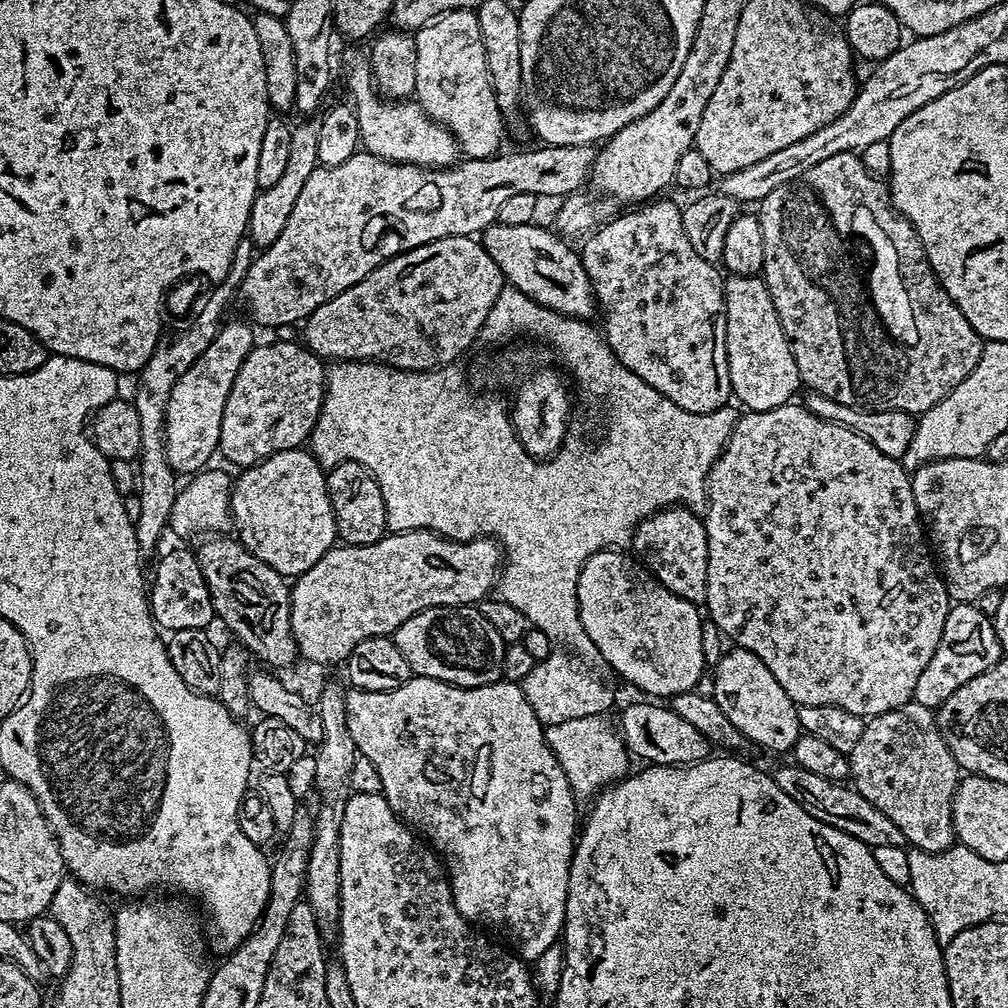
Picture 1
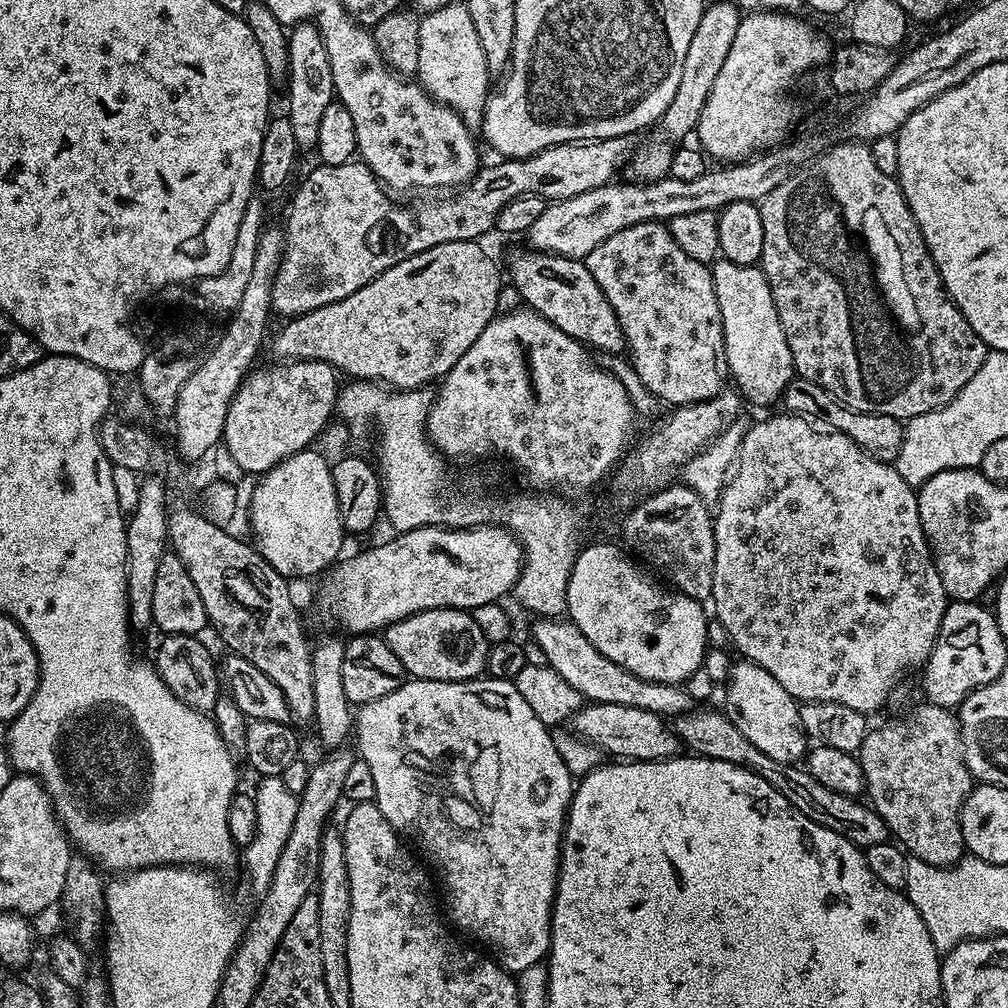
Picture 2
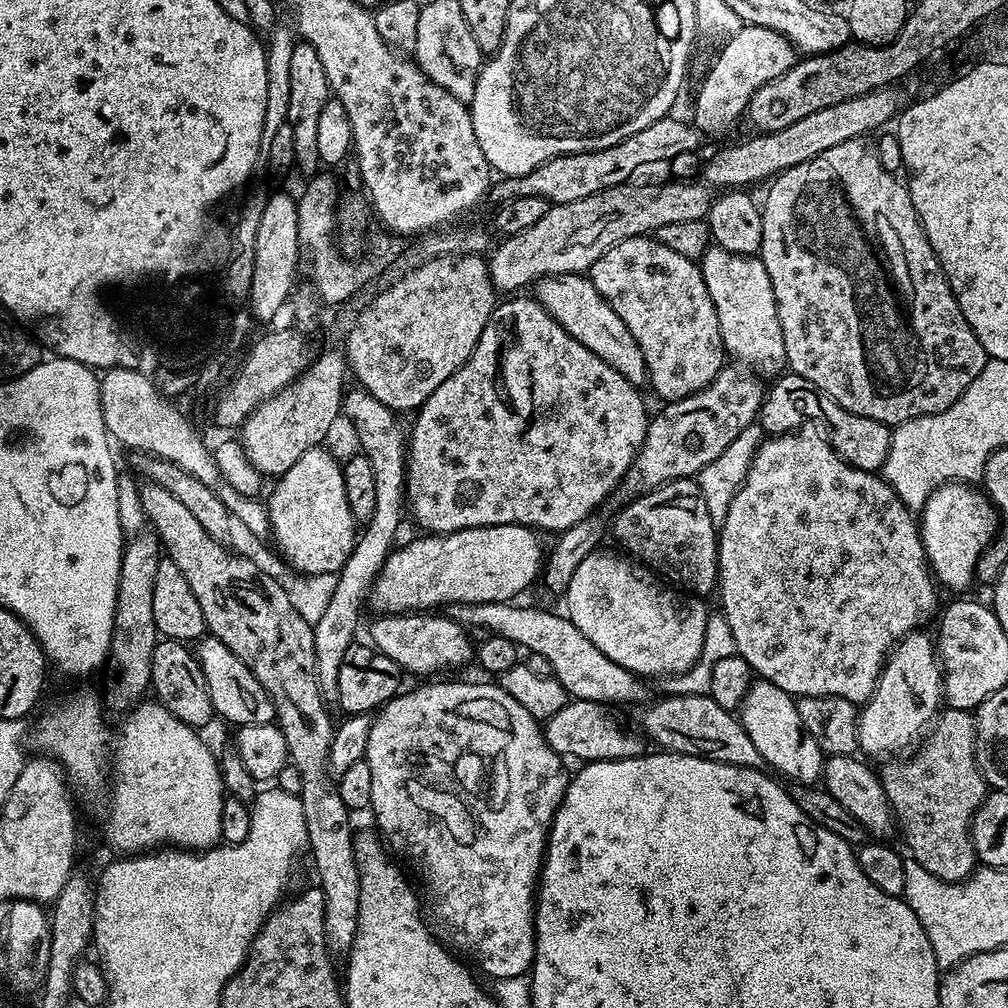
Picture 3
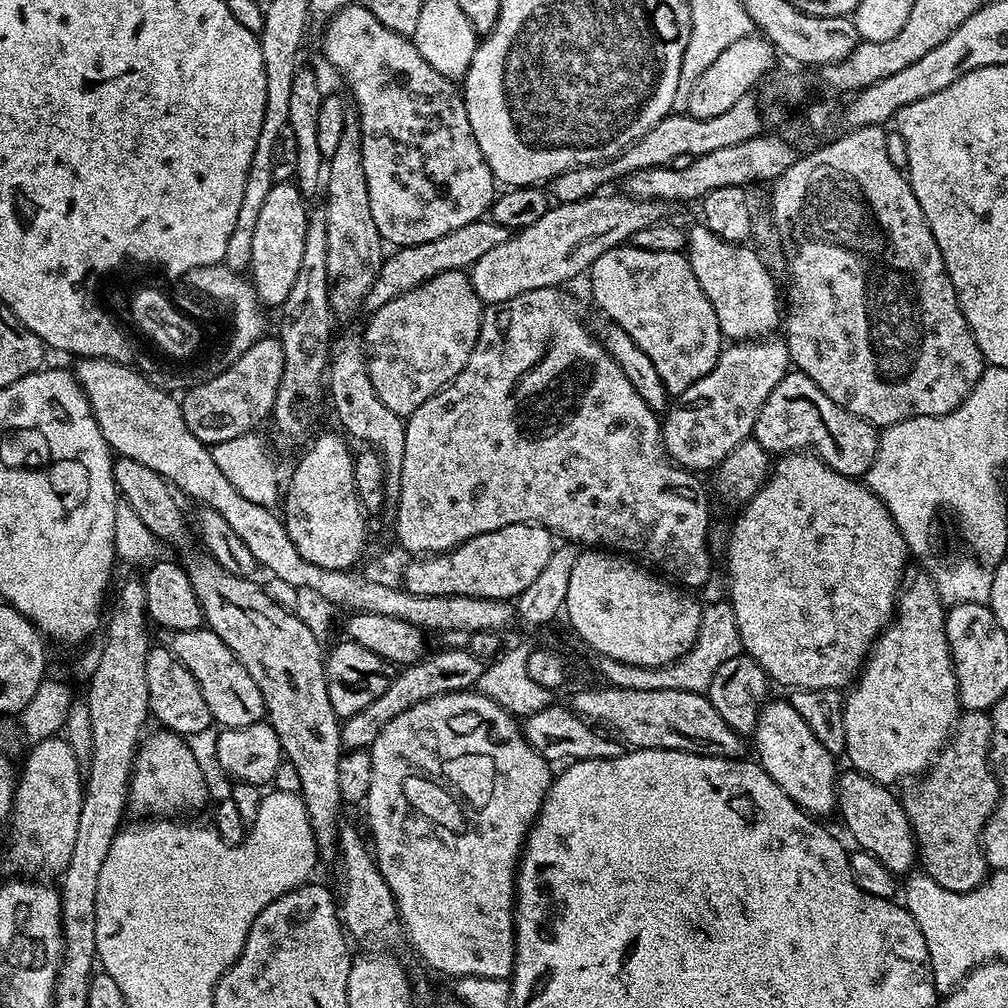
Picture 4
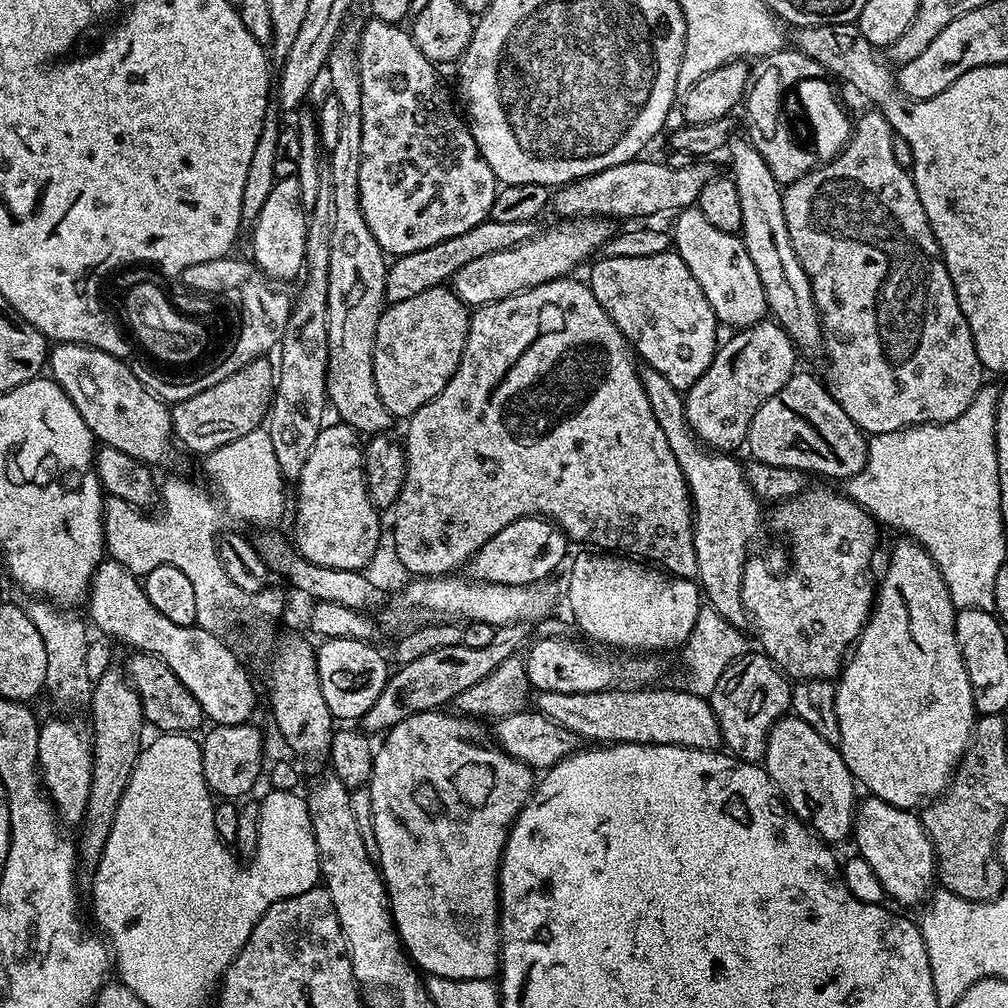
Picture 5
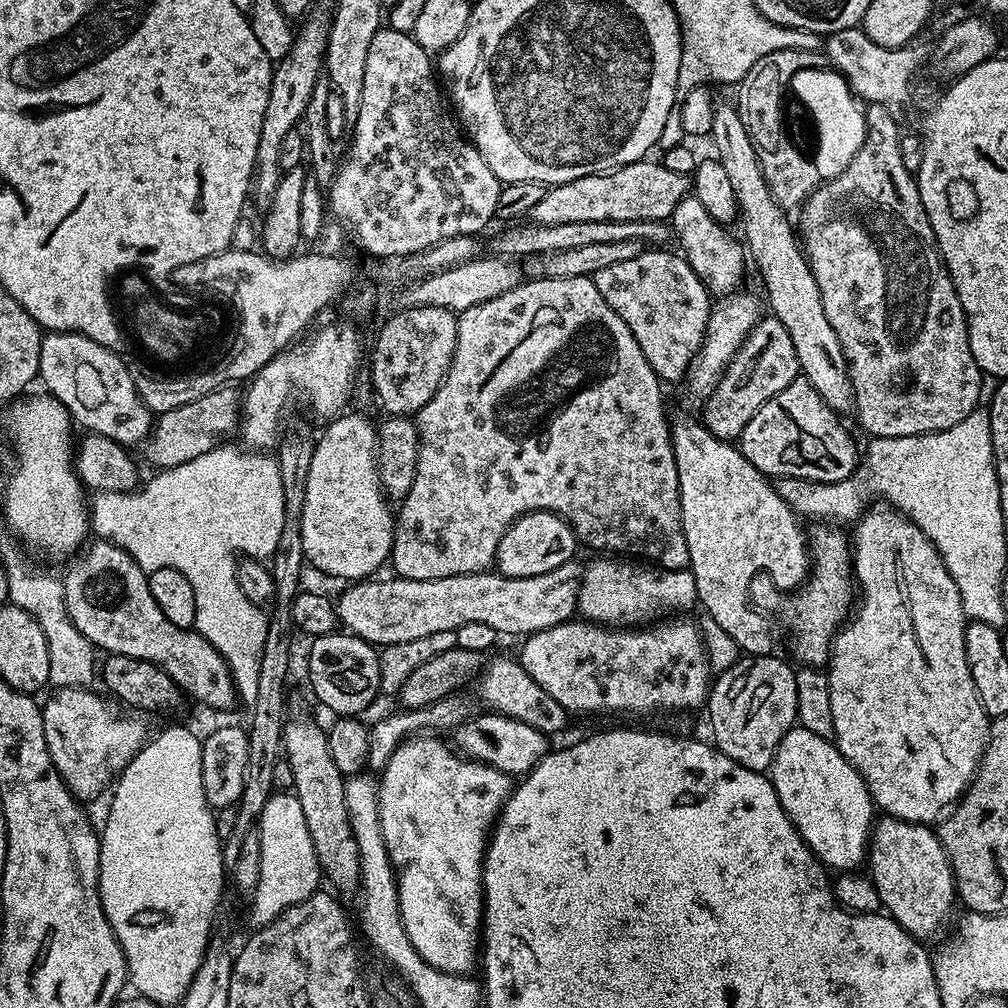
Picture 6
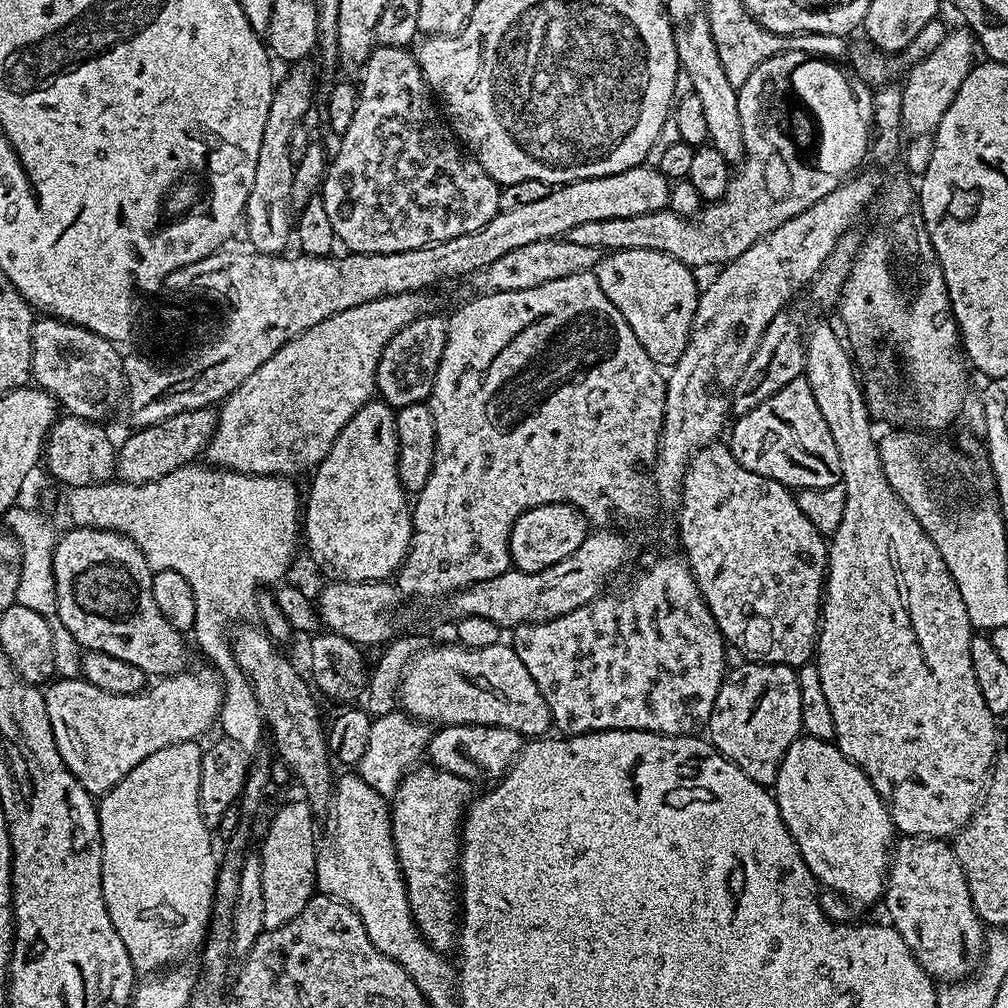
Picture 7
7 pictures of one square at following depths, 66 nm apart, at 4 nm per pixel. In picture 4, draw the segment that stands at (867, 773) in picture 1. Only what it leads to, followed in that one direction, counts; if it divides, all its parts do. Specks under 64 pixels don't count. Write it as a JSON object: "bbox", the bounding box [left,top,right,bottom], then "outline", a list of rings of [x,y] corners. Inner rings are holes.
{"bbox":[902,711,1002,892],"outline":[[[965,711],[963,715],[957,719],[955,729],[948,741],[945,744],[943,750],[940,751],[939,756],[936,758],[936,763],[923,773],[915,781],[916,784],[912,788],[912,792],[908,792],[905,796],[902,796],[902,803],[906,810],[906,818],[910,822],[912,827],[912,833],[916,835],[916,847],[918,849],[918,864],[919,867],[930,878],[934,878],[934,882],[938,882],[938,886],[946,886],[946,890],[954,890],[955,892],[969,892],[984,883],[986,877],[989,875],[990,869],[986,858],[984,857],[984,845],[982,843],[984,838],[984,827],[986,822],[990,818],[990,814],[995,810],[996,805],[1000,803],[1002,799],[1002,789],[999,780],[996,779],[996,773],[992,770],[992,762],[990,759],[990,753],[992,751],[992,718],[988,712],[970,712]]]}

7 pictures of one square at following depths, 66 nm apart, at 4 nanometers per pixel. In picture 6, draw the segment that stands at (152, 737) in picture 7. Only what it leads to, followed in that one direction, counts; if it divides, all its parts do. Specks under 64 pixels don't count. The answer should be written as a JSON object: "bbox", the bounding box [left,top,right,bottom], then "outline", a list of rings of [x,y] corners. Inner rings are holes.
{"bbox":[42,687,150,802],"outline":[[[87,687],[57,688],[42,704],[46,750],[50,750],[50,758],[64,785],[81,802],[89,802],[104,787],[107,789],[114,777],[140,753],[150,736],[147,715],[122,710],[119,703],[103,700],[94,691]]]}

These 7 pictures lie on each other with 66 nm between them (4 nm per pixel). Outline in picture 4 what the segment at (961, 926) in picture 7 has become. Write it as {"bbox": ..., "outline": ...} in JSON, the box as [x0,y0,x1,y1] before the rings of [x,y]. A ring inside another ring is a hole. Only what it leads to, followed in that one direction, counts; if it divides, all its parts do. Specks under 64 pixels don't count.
{"bbox":[836,771,918,874],"outline":[[[841,771],[836,781],[836,805],[838,816],[844,819],[849,834],[856,839],[855,847],[861,852],[874,854],[886,870],[897,874],[911,873],[918,864],[918,849],[903,803],[889,785],[871,780],[861,772],[847,771]]]}

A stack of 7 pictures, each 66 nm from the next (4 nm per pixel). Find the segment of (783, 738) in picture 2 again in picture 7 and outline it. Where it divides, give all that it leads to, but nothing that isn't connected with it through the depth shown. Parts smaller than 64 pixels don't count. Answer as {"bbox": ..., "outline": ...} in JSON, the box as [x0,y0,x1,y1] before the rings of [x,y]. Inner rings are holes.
{"bbox":[774,735,894,904],"outline":[[[801,735],[786,750],[780,763],[774,785],[774,802],[794,838],[806,866],[816,875],[817,881],[833,888],[840,896],[856,904],[872,904],[881,899],[884,881],[888,875],[890,849],[894,844],[894,825],[888,806],[881,800],[868,775],[840,753],[835,743]]]}

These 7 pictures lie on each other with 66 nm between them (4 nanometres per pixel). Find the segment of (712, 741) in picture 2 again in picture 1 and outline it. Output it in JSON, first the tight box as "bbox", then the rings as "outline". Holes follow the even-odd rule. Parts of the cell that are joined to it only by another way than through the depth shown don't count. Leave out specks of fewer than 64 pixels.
{"bbox":[771,762,907,849],"outline":[[[792,762],[787,763],[778,765],[774,770],[771,769],[773,785],[780,794],[790,794],[790,798],[794,798],[794,802],[798,802],[798,806],[802,806],[806,814],[826,822],[829,828],[837,828],[850,834],[850,838],[858,838],[860,844],[865,844],[870,849],[878,846],[901,848],[907,845],[905,835],[898,826],[895,826],[886,814],[882,814],[882,810],[878,810],[874,802],[866,802],[866,798],[862,798],[862,794],[857,792],[855,787],[844,782],[827,780],[818,774],[810,774],[810,770],[802,770]]]}

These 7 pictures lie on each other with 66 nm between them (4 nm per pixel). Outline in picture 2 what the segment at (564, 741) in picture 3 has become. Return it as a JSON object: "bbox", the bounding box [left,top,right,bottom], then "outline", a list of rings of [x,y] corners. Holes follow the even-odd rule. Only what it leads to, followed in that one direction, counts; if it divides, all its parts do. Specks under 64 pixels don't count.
{"bbox":[571,703,682,760],"outline":[[[585,703],[584,707],[572,717],[571,731],[587,744],[600,749],[601,753],[612,758],[631,758],[638,760],[667,760],[681,751],[682,745],[673,729],[666,725],[665,717],[650,710],[638,710],[634,706],[617,704]]]}

